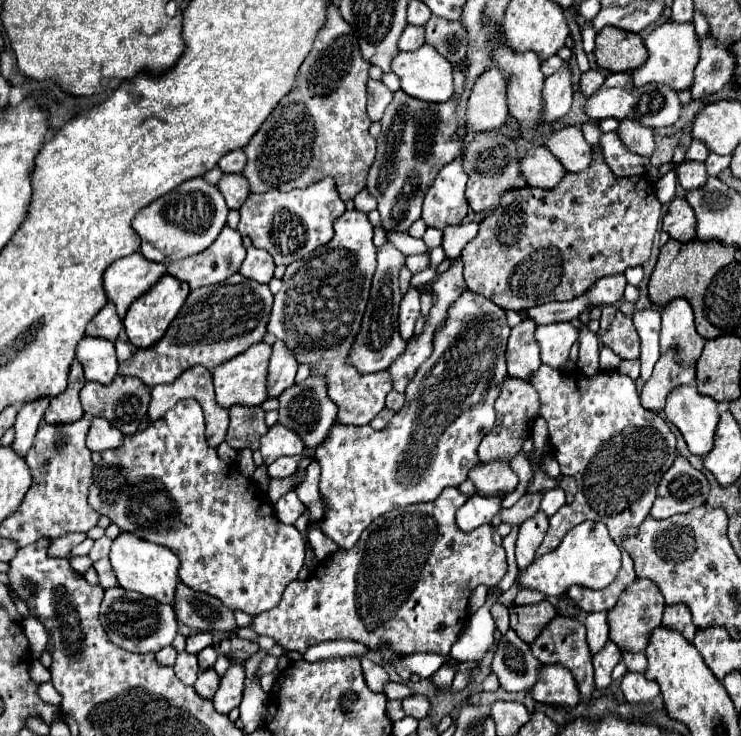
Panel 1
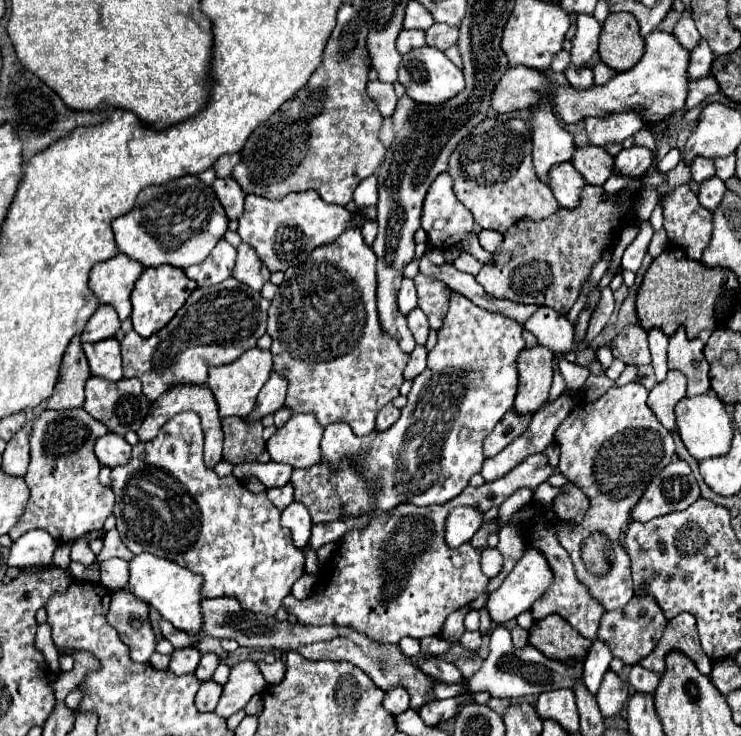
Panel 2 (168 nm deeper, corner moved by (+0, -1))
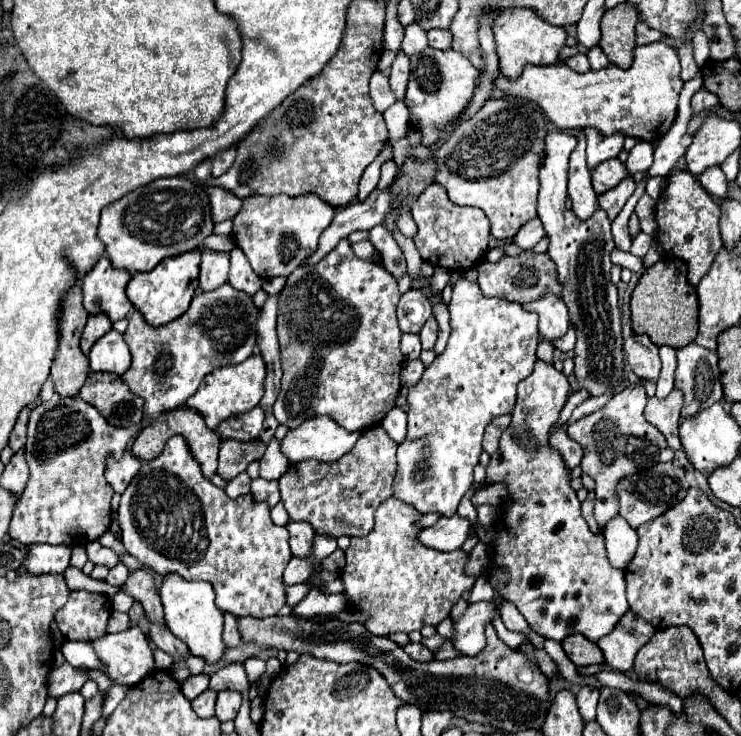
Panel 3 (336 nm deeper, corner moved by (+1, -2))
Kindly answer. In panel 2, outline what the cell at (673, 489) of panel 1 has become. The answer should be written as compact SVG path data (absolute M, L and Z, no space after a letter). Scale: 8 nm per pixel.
M677 459L651 479L647 491L643 491L639 503L635 505L635 511L631 511L631 519L645 523L671 511L683 511L697 499L699 485L689 465Z

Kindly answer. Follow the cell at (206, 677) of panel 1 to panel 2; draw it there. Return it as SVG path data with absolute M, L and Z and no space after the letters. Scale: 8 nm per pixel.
M205 681L201 683L199 691L197 691L197 697L195 697L195 705L199 711L215 711L217 707L217 701L221 697L221 685L215 683L215 681Z

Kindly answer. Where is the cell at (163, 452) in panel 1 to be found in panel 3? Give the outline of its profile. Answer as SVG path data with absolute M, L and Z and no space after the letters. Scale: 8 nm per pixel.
M172 436L154 460L142 462L140 472L122 494L118 524L122 530L122 544L134 558L158 574L178 572L186 580L210 582L216 592L216 604L224 612L232 612L234 616L268 618L276 616L286 604L286 584L282 574L292 560L288 530L272 522L268 504L256 502L250 494L232 500L222 488L214 486L202 474L184 436Z

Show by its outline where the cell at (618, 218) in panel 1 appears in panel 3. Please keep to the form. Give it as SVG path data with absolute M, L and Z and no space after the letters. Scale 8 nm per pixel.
M526 250L520 256L502 256L496 264L490 262L482 262L478 266L478 286L482 290L484 296L490 298L502 298L508 302L516 302L516 304L526 304L526 302L534 302L540 300L542 296L562 296L562 284L558 280L558 272L556 272L556 264L554 260L548 256L548 252L536 254L534 250Z

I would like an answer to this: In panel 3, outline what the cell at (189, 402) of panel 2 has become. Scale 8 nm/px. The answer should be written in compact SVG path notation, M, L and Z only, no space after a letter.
M176 408L176 410L168 410L168 412L162 412L162 416L158 416L154 422L150 422L148 426L144 426L136 440L134 440L134 446L132 446L132 454L142 458L142 460L152 460L154 456L158 456L158 452L162 452L166 440L174 434L182 434L186 438L186 442L190 444L190 450L194 452L194 458L200 460L200 466L202 466L202 472L206 478L212 478L216 474L216 466L218 466L218 448L220 448L220 436L216 430L210 430L204 420L202 420L202 414L198 416L196 410L192 408Z

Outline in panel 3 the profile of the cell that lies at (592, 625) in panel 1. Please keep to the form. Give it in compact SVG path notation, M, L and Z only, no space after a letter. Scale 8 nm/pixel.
M582 686L580 692L576 694L576 702L584 720L592 720L596 716L598 696L600 696L600 690L596 686Z

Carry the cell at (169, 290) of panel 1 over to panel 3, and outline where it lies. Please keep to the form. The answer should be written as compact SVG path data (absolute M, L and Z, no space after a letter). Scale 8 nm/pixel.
M200 250L190 252L190 256L178 256L178 260L162 260L162 264L154 268L154 272L132 276L132 280L128 282L128 300L144 316L148 326L164 326L186 312L198 290L198 264Z

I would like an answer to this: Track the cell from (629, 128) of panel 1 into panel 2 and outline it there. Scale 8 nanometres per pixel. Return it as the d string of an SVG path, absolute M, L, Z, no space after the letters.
M631 147L631 149L623 149L617 157L615 157L615 171L619 171L623 177L633 177L639 179L645 175L645 171L653 165L651 161L651 151L645 147Z

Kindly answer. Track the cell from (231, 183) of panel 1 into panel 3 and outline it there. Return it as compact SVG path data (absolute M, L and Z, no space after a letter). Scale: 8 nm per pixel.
M212 186L212 188L206 188L208 190L208 196L210 196L210 204L212 204L212 212L214 212L214 222L224 222L228 218L234 218L236 212L242 208L242 200L220 188L220 186Z

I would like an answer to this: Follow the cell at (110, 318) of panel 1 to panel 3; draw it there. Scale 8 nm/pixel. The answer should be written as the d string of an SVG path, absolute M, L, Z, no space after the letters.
M94 314L88 318L86 322L86 328L82 332L82 340L80 340L80 346L82 346L82 352L88 354L88 350L92 348L92 344L102 338L106 332L112 330L112 322L108 320L108 316L104 314Z

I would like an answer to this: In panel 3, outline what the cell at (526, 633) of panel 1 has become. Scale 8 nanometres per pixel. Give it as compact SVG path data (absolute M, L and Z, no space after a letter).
M570 634L562 640L562 648L566 652L566 656L580 668L580 666L590 666L590 664L600 664L604 662L602 650L586 640L586 636L582 634Z

